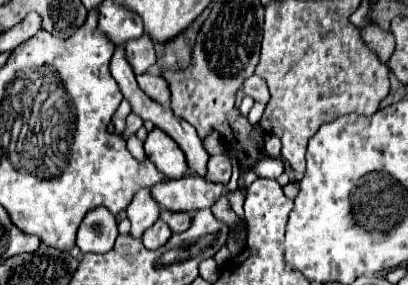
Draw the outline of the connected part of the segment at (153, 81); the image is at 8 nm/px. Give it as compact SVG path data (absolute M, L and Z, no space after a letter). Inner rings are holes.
M139 74L137 76L137 84L139 88L155 102L159 104L165 104L169 100L169 86L165 82L165 78L161 76L153 76L153 74Z

